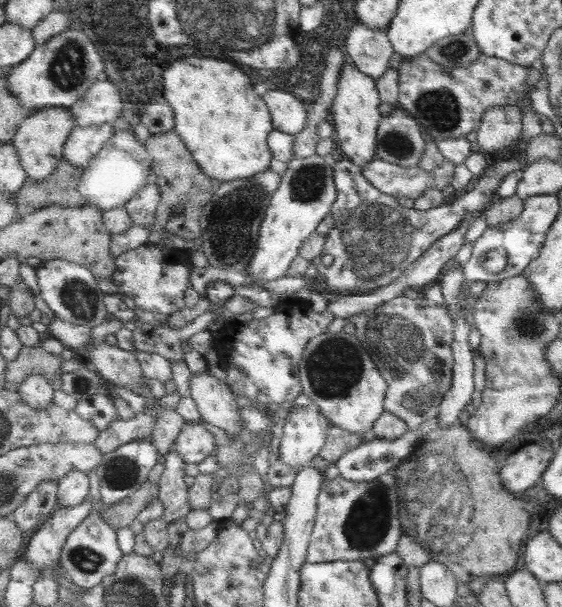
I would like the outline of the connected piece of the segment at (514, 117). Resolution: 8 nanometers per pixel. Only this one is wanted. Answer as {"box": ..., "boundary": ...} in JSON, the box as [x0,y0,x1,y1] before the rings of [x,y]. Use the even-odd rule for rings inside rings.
{"box":[478,105,524,155],"boundary":[[[514,105],[489,108],[478,132],[478,146],[489,155],[501,155],[517,145],[524,132],[522,108]]]}

